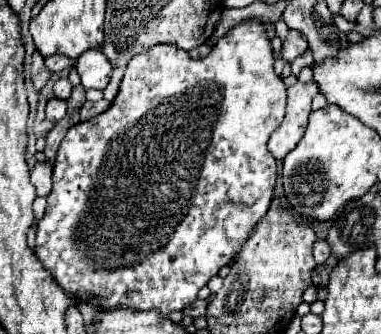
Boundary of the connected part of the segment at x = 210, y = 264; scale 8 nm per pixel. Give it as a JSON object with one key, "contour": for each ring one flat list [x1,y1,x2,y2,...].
{"contour":[[256,18,230,28,230,32,216,42,204,60,192,60,188,52,178,46,154,46,130,60,120,84,120,92,110,108,88,122,78,122,62,140,56,156,52,176,54,186,48,196,48,208,36,230,36,256,68,294,100,310,130,306,134,310,158,310,162,316,168,316,172,310,190,306,196,300,198,290,206,286,208,280,234,258,246,236,252,232,254,224,268,212,270,200,274,196,276,158,268,152,266,144,272,132,284,120,286,86,282,78,276,76,272,64,274,52,266,34,266,26]]}

